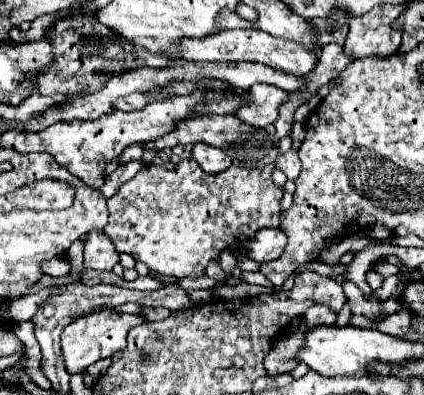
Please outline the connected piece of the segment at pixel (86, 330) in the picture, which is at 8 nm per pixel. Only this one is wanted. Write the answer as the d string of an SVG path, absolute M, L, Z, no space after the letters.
M104 308L100 312L92 312L86 316L80 316L76 322L64 328L62 334L62 354L66 360L66 370L70 374L86 370L90 364L94 364L100 358L112 358L116 352L126 348L126 334L130 328L146 324L146 320L138 314L120 314L114 308Z

